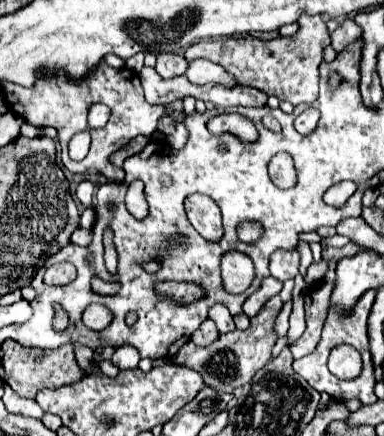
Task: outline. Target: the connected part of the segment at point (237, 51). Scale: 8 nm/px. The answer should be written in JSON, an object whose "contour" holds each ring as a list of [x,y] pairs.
{"contour":[[[300,17],[300,29],[292,37],[278,37],[274,41],[260,41],[252,35],[208,39],[190,45],[184,57],[188,61],[208,59],[222,65],[230,75],[234,75],[236,85],[256,87],[278,99],[288,99],[292,105],[312,105],[318,97],[318,67],[326,45],[330,45],[330,35],[322,17]]]}

